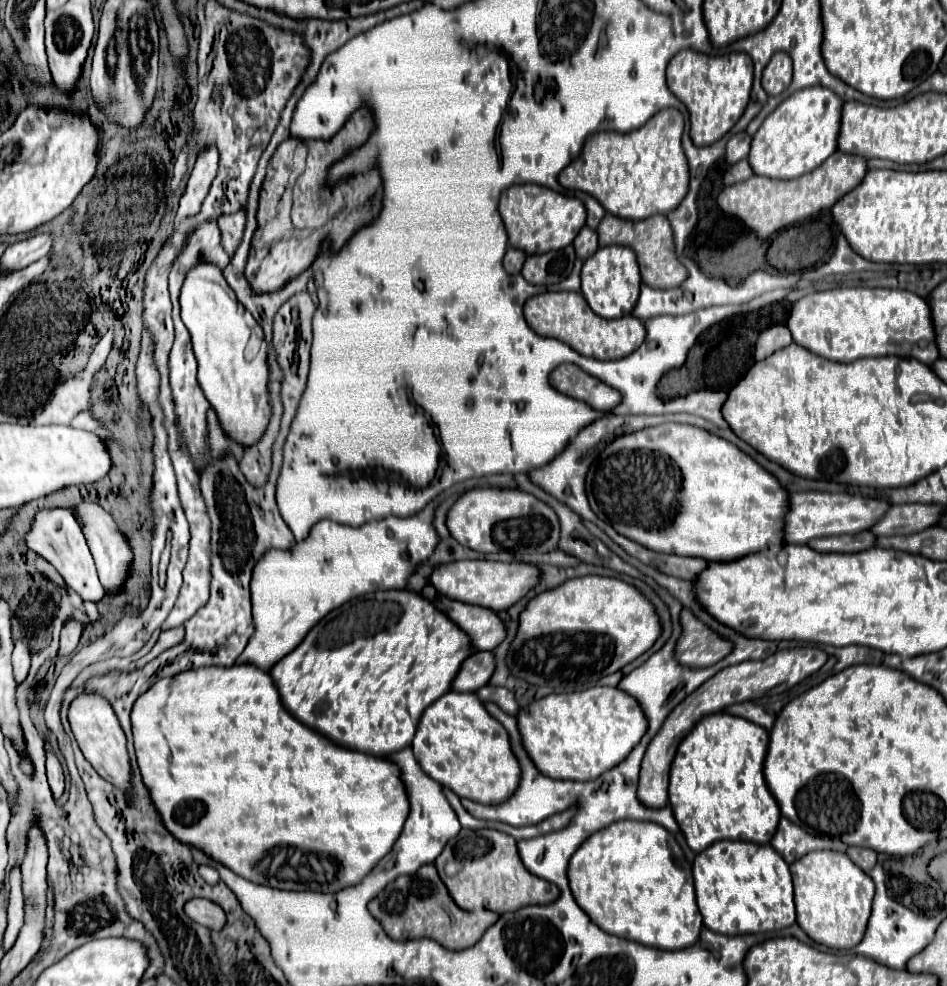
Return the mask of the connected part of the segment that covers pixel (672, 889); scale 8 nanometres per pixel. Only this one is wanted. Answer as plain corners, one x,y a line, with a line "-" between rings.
616,821
588,837
568,863
568,883
580,909
610,935
658,949
682,949
700,937
702,917
696,909
692,867
686,861
674,835
648,821

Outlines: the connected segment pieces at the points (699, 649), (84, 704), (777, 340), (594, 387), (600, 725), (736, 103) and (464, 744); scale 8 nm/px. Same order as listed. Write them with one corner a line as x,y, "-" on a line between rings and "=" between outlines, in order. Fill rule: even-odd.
688,609
680,613
682,635
674,647
674,657
680,665
690,669
710,667
732,651
732,645
710,631
702,621
694,619
=
82,691
68,707
68,723
78,741
80,751
90,761
90,765
102,777
108,777
108,781
112,781
112,785
128,789
130,759
128,759
128,751
126,751
126,737
124,737
124,731
120,729
120,723
116,719
110,703
94,691
=
776,325
770,327
768,331
764,331
758,341
756,341
756,349
754,349
754,359
762,361
764,357
772,355
774,351
786,347
792,343
792,335
788,333
788,329
784,325
=
572,363
558,365
550,373
550,385
562,395
584,401
586,405
590,405
594,411
600,413
610,413
612,407
620,403
620,393
616,389
590,377
588,373
584,373
580,367
=
590,687
584,691
574,693
560,693
560,695
548,695
538,701
532,701
516,713
518,731
522,745
536,765
536,769
542,775
548,775
552,779
570,779
570,781
592,781
600,777
610,767
616,767
640,741
640,735
644,735
644,729
648,729
648,723
644,721
644,713
640,713
640,707
632,697
626,693
620,693
616,687
=
684,49
676,53
666,69
666,83
668,89
688,107
690,113
690,139
694,145
712,145
718,139
722,139
734,123
744,113
748,101
750,101
750,89
752,89
752,59
746,53
728,53
728,55
704,55
696,53
692,49
=
448,691
436,699
418,721
412,751
424,773
442,787
452,789
458,797
494,805
506,801
516,791
520,769
508,747
508,733
494,717
488,715
474,693

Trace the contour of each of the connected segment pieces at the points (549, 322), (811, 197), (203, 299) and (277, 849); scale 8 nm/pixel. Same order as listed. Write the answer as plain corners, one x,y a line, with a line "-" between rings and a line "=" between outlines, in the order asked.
556,291
540,293
530,297
524,303
524,317
532,331
542,337
552,337
562,343
568,343
574,351
592,359
620,359
636,351
644,343
644,323
632,315
620,319
602,319
598,317
580,293
=
836,151
832,153
832,157
828,157
828,161
824,161
824,165
820,165
820,169
814,169
812,173
806,173
796,181
776,181
776,179
768,179
768,177
764,179
754,175
742,183
724,187
716,203
724,213
738,217
748,229
756,233
758,239
768,239
774,231
782,227
788,227
796,221
808,219
810,215
830,209
842,195
846,195
856,185
860,185
866,171
868,167
864,157
=
200,261
186,273
180,305
182,321
192,335
194,355
198,359
200,387
216,409
228,437
250,447
264,435
270,419
264,333
254,317
238,303
234,291
214,263
=
212,665
212,667
188,669
176,675
172,683
170,679
164,677
134,701
130,723
140,775
150,793
152,805
156,807
162,819
162,825
182,843
204,851
214,861
228,865
228,869
232,869
236,875
258,885
288,891
322,891
322,893
336,893
348,885
356,885
388,853
388,849
392,849
410,811
408,795
404,793
404,783
396,773
396,765
388,765
388,761
380,757
364,757
364,753
352,753
348,749
340,749
340,745
332,745
332,741
328,741
320,733
292,719
292,715
284,709
278,689
272,683
270,675
252,665
232,665
232,667

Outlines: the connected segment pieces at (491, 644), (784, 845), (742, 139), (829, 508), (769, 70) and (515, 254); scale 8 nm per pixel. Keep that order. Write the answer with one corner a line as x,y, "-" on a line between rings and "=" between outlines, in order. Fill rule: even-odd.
426,585
420,595
434,603
434,607
442,611
448,619
452,619
468,635
476,651
492,651
506,637
506,629
494,611
460,601
456,603
448,597
436,595
430,585
=
786,817
780,819
778,829
770,841
770,845
784,857
784,861
790,865
792,861
800,859
802,855
816,851
816,849
834,849
834,851
846,851
846,845
842,841
836,839
820,839
814,837
810,833
806,833
804,829
800,829
798,825
794,825
792,821
788,821
=
736,133
726,143
726,163
738,163
740,159
746,159
750,151
750,137
748,133
=
798,491
788,495
788,513
784,517
784,543
808,543
816,537
830,537
840,533
860,533
870,529
886,511
888,503
866,499
846,493
822,493
822,491
=
774,53
762,73
762,87
768,95
780,95
792,81
792,59
788,53
=
508,247
506,255
504,255
504,269
508,273
520,273
524,261
526,261
526,253
524,251
514,249
514,247

